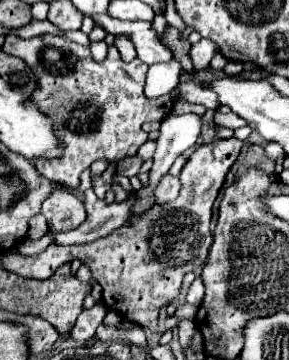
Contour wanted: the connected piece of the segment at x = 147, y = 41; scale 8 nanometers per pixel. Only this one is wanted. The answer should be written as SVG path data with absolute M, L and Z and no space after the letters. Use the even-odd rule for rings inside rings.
M112 16L94 18L94 22L114 36L116 34L132 36L136 52L138 52L140 60L146 64L158 64L158 62L172 60L172 52L168 52L168 48L162 44L156 30L152 28L152 24L148 24L148 22L122 22Z

